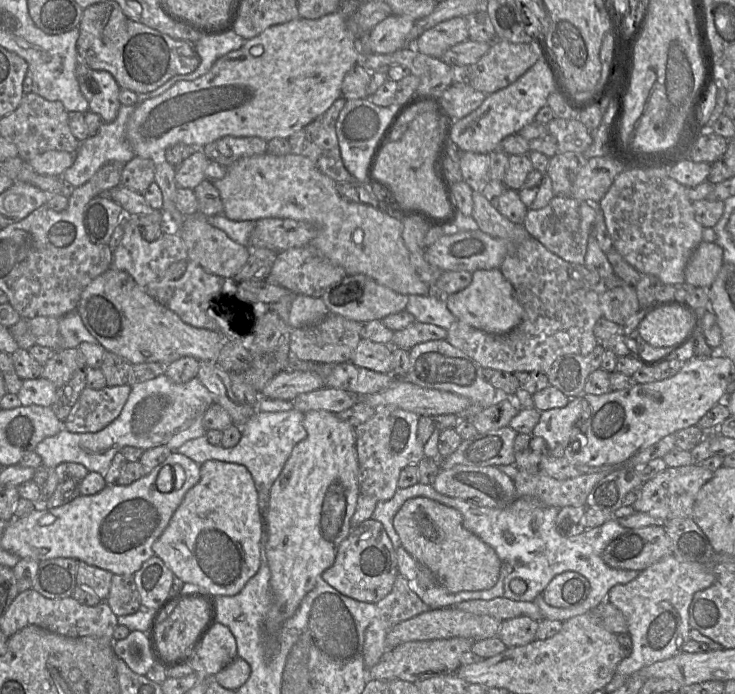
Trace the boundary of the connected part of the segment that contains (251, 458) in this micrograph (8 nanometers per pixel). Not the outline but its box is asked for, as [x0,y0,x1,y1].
[175,408,307,491]

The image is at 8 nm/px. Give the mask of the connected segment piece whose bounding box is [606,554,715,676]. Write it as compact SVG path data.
M671 554L642 570L632 581L609 590L606 600L622 612L632 641L632 651L620 661L616 674L631 676L645 666L682 652L682 646L690 640L690 603L697 591L714 583L713 565L678 560Z

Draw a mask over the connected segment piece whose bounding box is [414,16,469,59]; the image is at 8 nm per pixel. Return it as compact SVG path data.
M457 16L424 31L414 42L414 47L423 54L440 59L448 49L468 39L467 19Z

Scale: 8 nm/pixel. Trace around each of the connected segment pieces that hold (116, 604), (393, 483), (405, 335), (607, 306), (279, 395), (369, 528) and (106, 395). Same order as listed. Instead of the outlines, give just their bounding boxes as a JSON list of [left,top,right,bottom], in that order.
[[106,575,141,617],[355,406,424,501],[391,321,448,351],[598,284,646,327],[260,370,324,401],[321,519,398,603],[64,384,130,433]]

